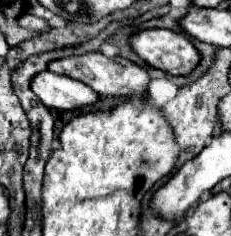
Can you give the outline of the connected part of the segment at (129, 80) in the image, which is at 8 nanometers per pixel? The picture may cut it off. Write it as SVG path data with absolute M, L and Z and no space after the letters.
M100 52L94 54L84 54L84 56L70 56L70 58L62 58L62 60L54 60L48 66L54 74L62 74L74 80L80 80L84 84L88 84L92 90L96 90L100 96L104 98L132 98L132 96L148 96L148 84L150 84L150 76L146 72L146 68L136 66L134 62L126 60L126 58L108 58Z

